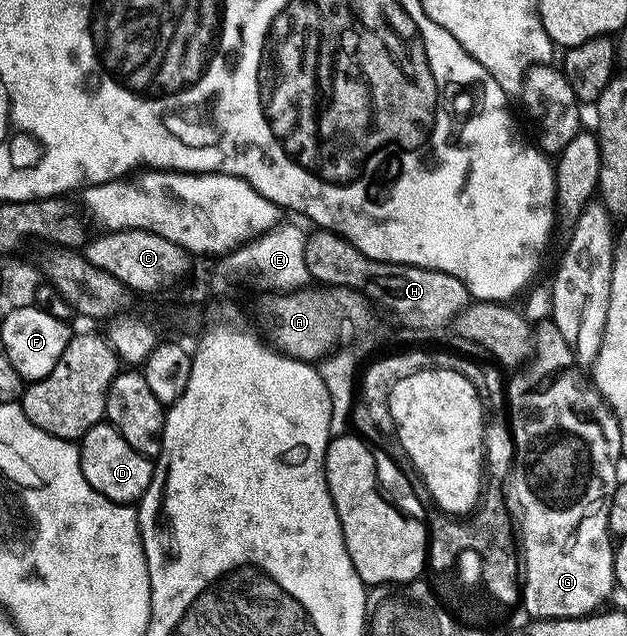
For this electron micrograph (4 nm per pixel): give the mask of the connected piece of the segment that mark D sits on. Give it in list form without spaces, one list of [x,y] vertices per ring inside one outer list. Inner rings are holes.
[[[107,420],[95,423],[79,439],[79,445],[81,471],[83,476],[87,476],[87,484],[91,484],[95,492],[107,496],[107,500],[112,502],[140,503],[153,479],[154,463],[150,459],[135,452],[135,448],[131,448],[131,444],[127,444],[127,440],[123,440],[120,432]]]

